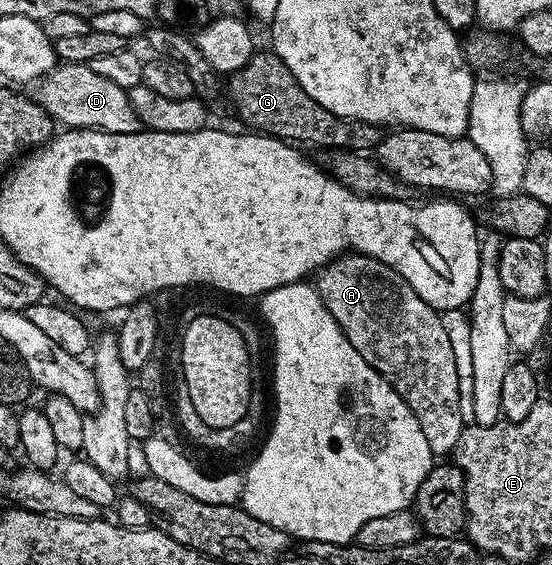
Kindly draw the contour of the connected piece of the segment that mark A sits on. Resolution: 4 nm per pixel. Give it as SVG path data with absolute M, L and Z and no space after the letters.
M338 256L316 273L315 287L323 298L331 318L335 318L335 322L343 330L347 342L351 342L351 346L355 346L355 350L363 354L366 362L401 395L403 402L407 402L407 406L419 422L419 430L423 430L427 438L427 446L431 446L434 457L448 457L459 442L461 431L466 424L459 412L460 378L456 368L455 352L451 350L450 339L443 331L441 312L427 306L427 302L423 302L423 298L419 298L419 294L411 290L411 286L400 274L379 262L374 256Z

